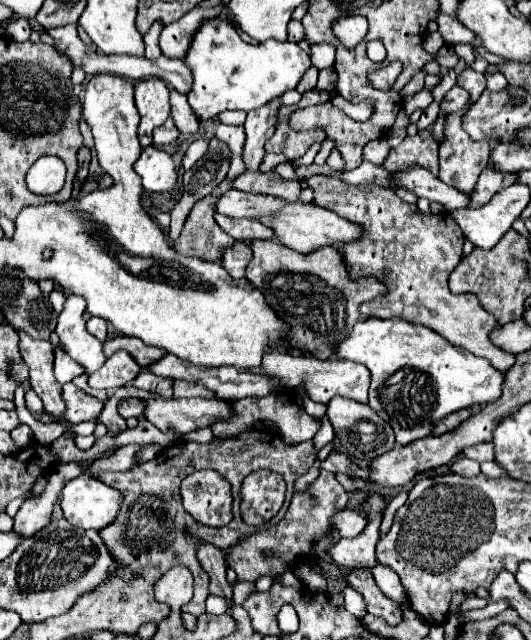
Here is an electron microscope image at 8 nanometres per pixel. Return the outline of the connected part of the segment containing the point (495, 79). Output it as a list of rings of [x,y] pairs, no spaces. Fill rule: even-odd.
[[[495,72],[488,75],[486,80],[487,89],[492,92],[498,92],[500,90],[506,89],[509,85],[506,78],[500,72]]]

